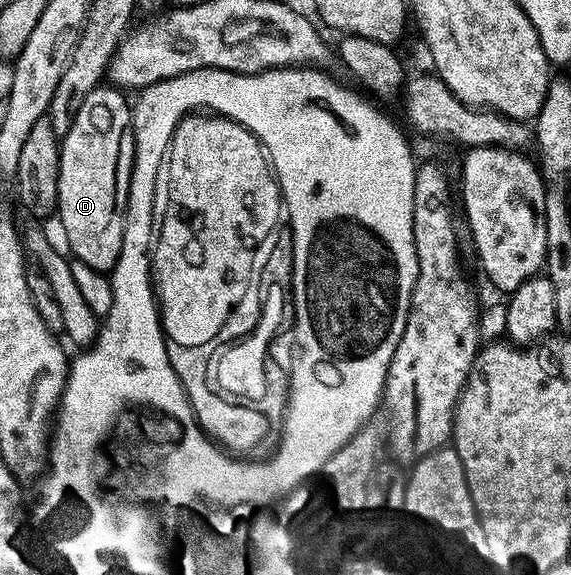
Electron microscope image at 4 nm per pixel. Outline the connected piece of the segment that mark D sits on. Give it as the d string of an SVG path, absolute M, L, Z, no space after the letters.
M100 84L88 92L88 100L80 104L72 128L60 140L58 152L58 209L56 215L68 232L70 253L90 268L103 272L113 270L120 256L120 244L124 236L126 204L130 200L130 173L134 167L134 123L132 106L121 89L110 84Z

